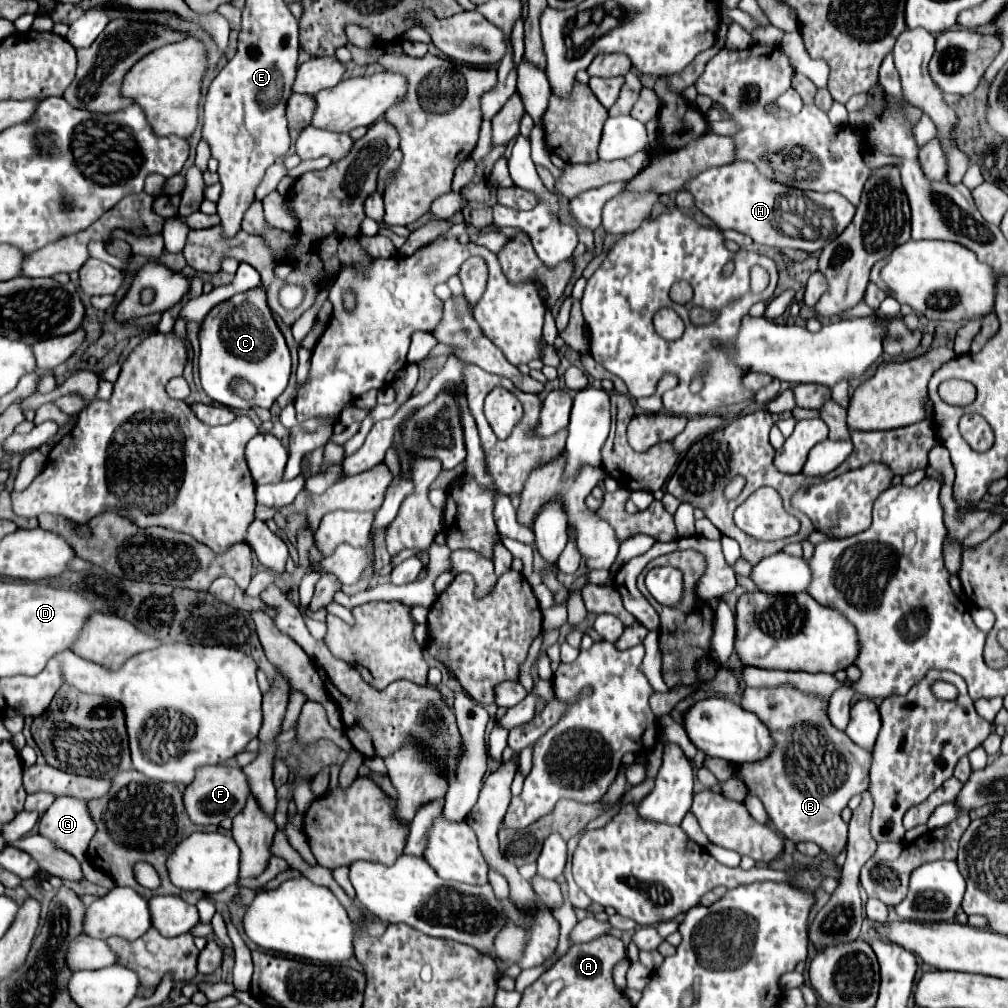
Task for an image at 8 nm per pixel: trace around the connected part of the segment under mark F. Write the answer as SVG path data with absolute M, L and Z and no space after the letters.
M206 765L196 769L196 777L184 791L184 807L192 823L196 825L220 825L222 819L234 817L244 809L246 797L250 793L246 775L234 765Z

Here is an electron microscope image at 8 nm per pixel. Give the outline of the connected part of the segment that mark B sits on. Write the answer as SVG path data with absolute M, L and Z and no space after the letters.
M778 685L778 687L746 687L742 689L740 707L752 711L760 717L760 721L770 729L774 739L774 747L768 757L752 763L740 763L740 773L744 777L748 793L754 793L766 807L776 831L794 841L812 841L820 845L822 853L828 857L838 857L848 839L848 825L842 821L840 811L848 805L850 797L868 789L868 771L872 753L852 743L852 739L836 729L828 719L828 701L820 699L818 695L804 693L792 685Z

